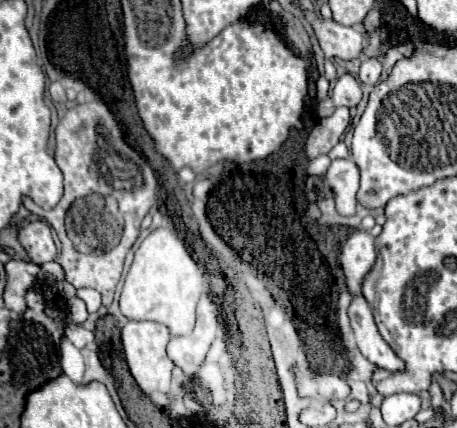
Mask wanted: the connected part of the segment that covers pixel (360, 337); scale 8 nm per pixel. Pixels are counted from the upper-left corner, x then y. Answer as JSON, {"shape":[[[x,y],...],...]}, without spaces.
{"shape":[[[358,296],[350,302],[348,316],[350,316],[350,326],[354,330],[356,346],[372,364],[376,364],[378,368],[390,370],[390,372],[402,372],[406,368],[404,360],[400,356],[396,356],[394,350],[380,336],[372,310],[370,310],[368,302],[362,300],[362,296]]]}

